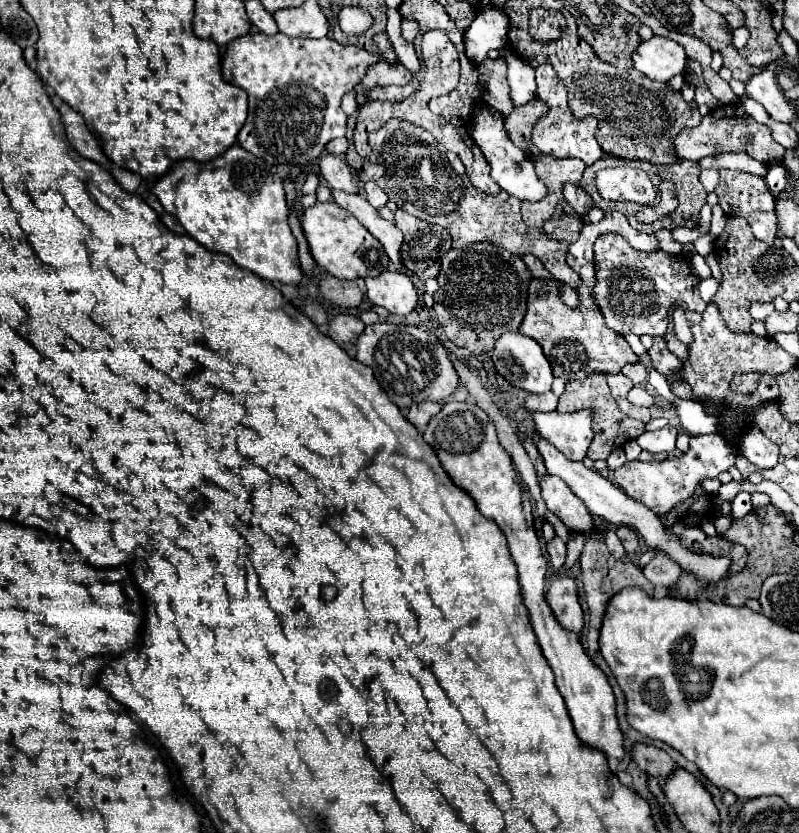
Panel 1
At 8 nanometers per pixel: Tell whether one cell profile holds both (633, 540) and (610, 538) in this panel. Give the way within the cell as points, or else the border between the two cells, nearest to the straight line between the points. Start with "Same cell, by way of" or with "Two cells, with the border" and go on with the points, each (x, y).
Two cells, with the border (615, 528), (617, 537), (619, 537), (621, 543), (623, 544), (623, 547), (625, 548), (626, 557)

